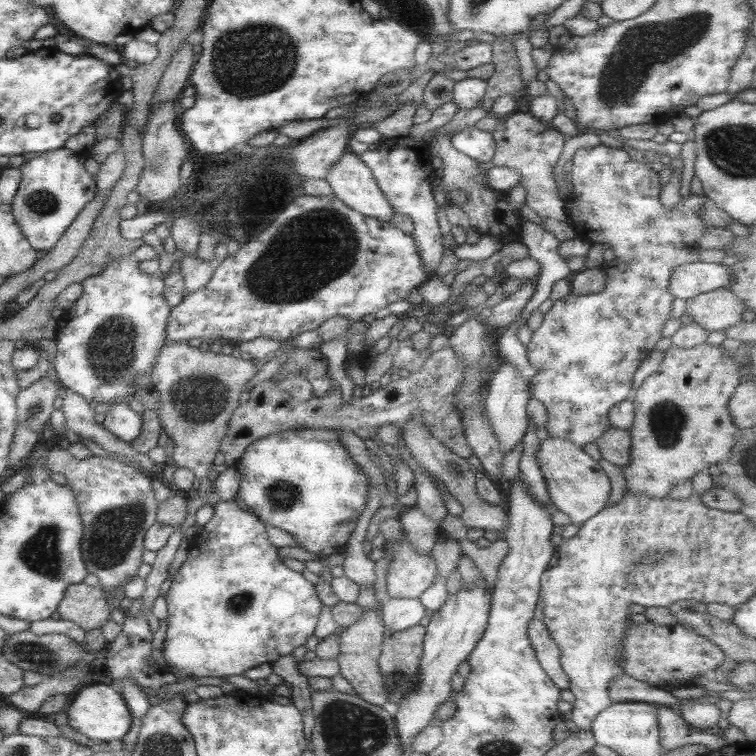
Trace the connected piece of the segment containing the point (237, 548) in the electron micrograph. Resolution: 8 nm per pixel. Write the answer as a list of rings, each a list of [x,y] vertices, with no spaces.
[[[235,501],[218,502],[214,506],[212,520],[204,525],[201,532],[191,540],[191,547],[188,551],[188,558],[183,565],[177,570],[171,582],[169,591],[166,593],[165,600],[167,602],[167,633],[164,639],[164,647],[162,649],[163,657],[169,664],[169,673],[180,678],[206,678],[206,676],[225,677],[242,675],[246,670],[263,665],[264,663],[273,663],[275,660],[290,655],[299,647],[306,644],[306,640],[312,636],[315,631],[319,614],[323,611],[324,604],[318,598],[315,585],[308,581],[301,572],[296,572],[284,565],[279,557],[279,548],[272,545],[266,534],[266,524],[261,522],[254,514],[244,512]]]

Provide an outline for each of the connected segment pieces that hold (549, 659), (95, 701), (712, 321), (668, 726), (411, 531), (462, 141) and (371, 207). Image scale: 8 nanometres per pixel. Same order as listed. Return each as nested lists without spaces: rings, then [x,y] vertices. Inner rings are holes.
[[[533,618],[528,627],[528,636],[536,658],[550,680],[559,689],[568,689],[569,678],[560,662],[560,648],[553,642],[543,621]]]
[[[91,683],[74,696],[72,704],[68,706],[68,724],[82,733],[85,737],[90,737],[98,743],[110,740],[121,740],[130,730],[133,721],[131,712],[128,710],[127,702],[122,694],[118,693],[112,685],[105,683]]]
[[[727,288],[697,294],[686,301],[685,313],[710,333],[736,326],[743,320],[746,309],[745,304]]]
[[[657,706],[659,739],[663,752],[667,753],[686,744],[699,744],[709,748],[710,752],[722,749],[728,744],[716,731],[702,732],[693,729],[680,716],[678,709],[666,706]]]
[[[414,507],[398,517],[398,520],[403,526],[407,541],[415,546],[415,550],[419,554],[431,553],[432,547],[437,541],[438,525]]]
[[[475,126],[453,134],[450,141],[458,152],[479,163],[490,161],[495,153],[495,140],[491,133]]]
[[[350,148],[344,150],[340,158],[333,164],[330,174],[326,176],[326,181],[329,182],[334,197],[341,200],[348,208],[363,214],[365,217],[376,218],[376,220],[382,222],[390,222],[394,213],[391,202],[388,202],[388,199],[380,190],[370,168]]]

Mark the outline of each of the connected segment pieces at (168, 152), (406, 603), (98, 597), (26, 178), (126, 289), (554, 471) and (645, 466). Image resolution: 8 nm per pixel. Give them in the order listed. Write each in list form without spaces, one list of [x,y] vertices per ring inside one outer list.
[[[167,100],[152,107],[149,119],[144,126],[146,134],[141,138],[145,164],[135,190],[139,192],[142,200],[148,205],[152,202],[172,200],[178,194],[182,183],[180,168],[188,156],[192,154],[182,130],[176,126],[176,110],[172,105],[173,102],[174,100]]]
[[[389,597],[383,602],[381,612],[385,628],[398,632],[419,624],[426,614],[426,608],[419,598]]]
[[[82,582],[68,586],[57,611],[62,620],[70,620],[82,630],[90,631],[110,621],[112,610],[100,586],[88,586]]]
[[[62,147],[41,153],[20,166],[20,180],[12,201],[12,212],[16,224],[33,249],[49,251],[65,234],[79,212],[96,195],[96,183],[86,171],[80,158],[87,158],[90,152],[73,153]]]
[[[131,255],[121,256],[108,264],[100,274],[83,280],[83,293],[58,319],[57,334],[54,338],[54,372],[60,384],[89,402],[110,405],[102,426],[128,444],[140,436],[143,425],[143,418],[128,407],[128,401],[134,398],[136,379],[142,375],[150,375],[152,367],[156,365],[158,353],[165,345],[166,327],[171,311],[171,306],[166,302],[163,293],[163,277],[144,274],[138,263],[131,259]]]
[[[544,437],[536,451],[537,461],[546,481],[550,504],[570,518],[570,524],[587,522],[603,510],[610,496],[610,478],[583,449],[560,438]]]
[[[702,343],[692,348],[671,345],[654,374],[650,374],[632,397],[634,420],[629,429],[631,461],[622,467],[627,488],[646,497],[666,497],[675,484],[691,480],[700,470],[718,463],[726,463],[736,444],[738,428],[728,414],[728,400],[736,387],[745,380],[742,358],[728,352],[721,345]]]

